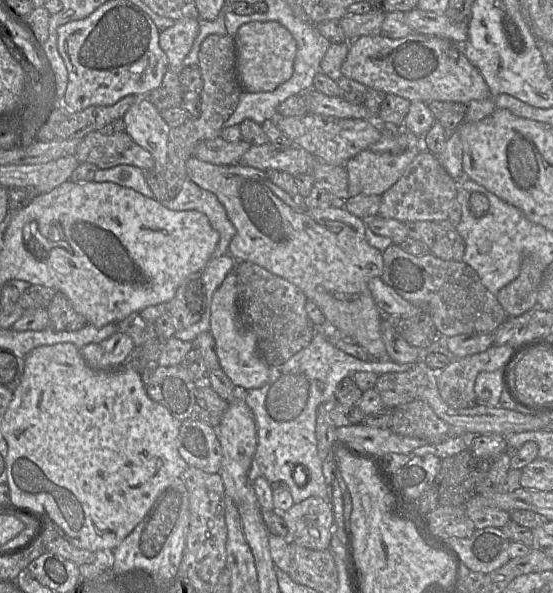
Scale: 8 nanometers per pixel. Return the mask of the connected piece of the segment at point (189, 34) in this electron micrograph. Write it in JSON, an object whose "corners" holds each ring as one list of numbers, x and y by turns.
{"corners":[[194,18,177,19,171,27,160,31,159,45,168,58,168,69,180,73,198,32,198,20]]}

